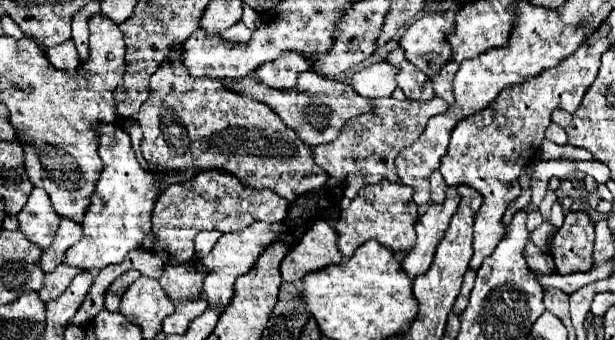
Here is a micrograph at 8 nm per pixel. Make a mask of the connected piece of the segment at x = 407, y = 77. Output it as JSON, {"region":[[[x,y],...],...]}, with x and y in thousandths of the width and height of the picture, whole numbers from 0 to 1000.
{"region":[[[650,138],[641,144],[637,156],[631,156],[631,185],[650,197],[644,238],[647,238],[647,256],[657,268],[657,279],[667,297],[673,297],[673,291],[676,297],[696,297],[706,285],[702,238],[657,168],[657,150]]]}

